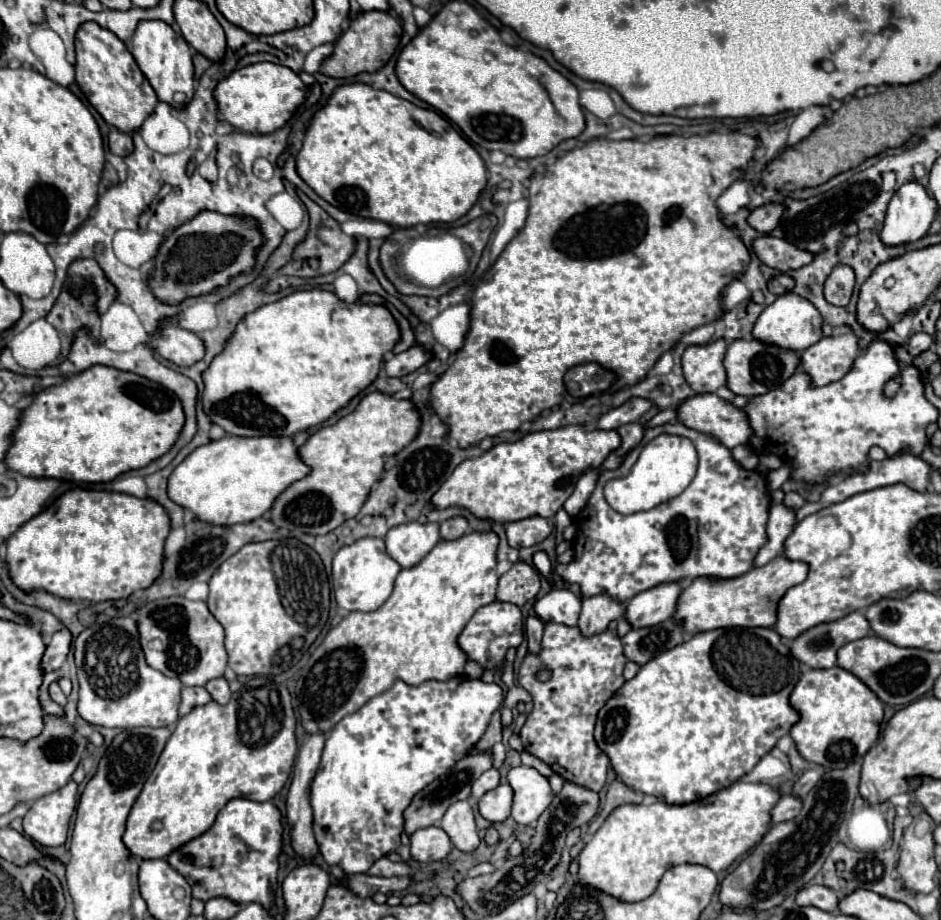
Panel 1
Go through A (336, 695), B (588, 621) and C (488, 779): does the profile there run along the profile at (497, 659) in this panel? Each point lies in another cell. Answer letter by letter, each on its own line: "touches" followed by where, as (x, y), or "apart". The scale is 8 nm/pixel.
A: touches (464, 628)
B: apart
C: apart

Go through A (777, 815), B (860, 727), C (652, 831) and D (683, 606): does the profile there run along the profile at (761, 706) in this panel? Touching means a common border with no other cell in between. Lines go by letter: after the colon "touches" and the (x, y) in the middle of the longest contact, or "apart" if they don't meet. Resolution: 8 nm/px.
A: apart
B: touches (792, 705)
C: touches (700, 799)
D: touches (730, 627)

